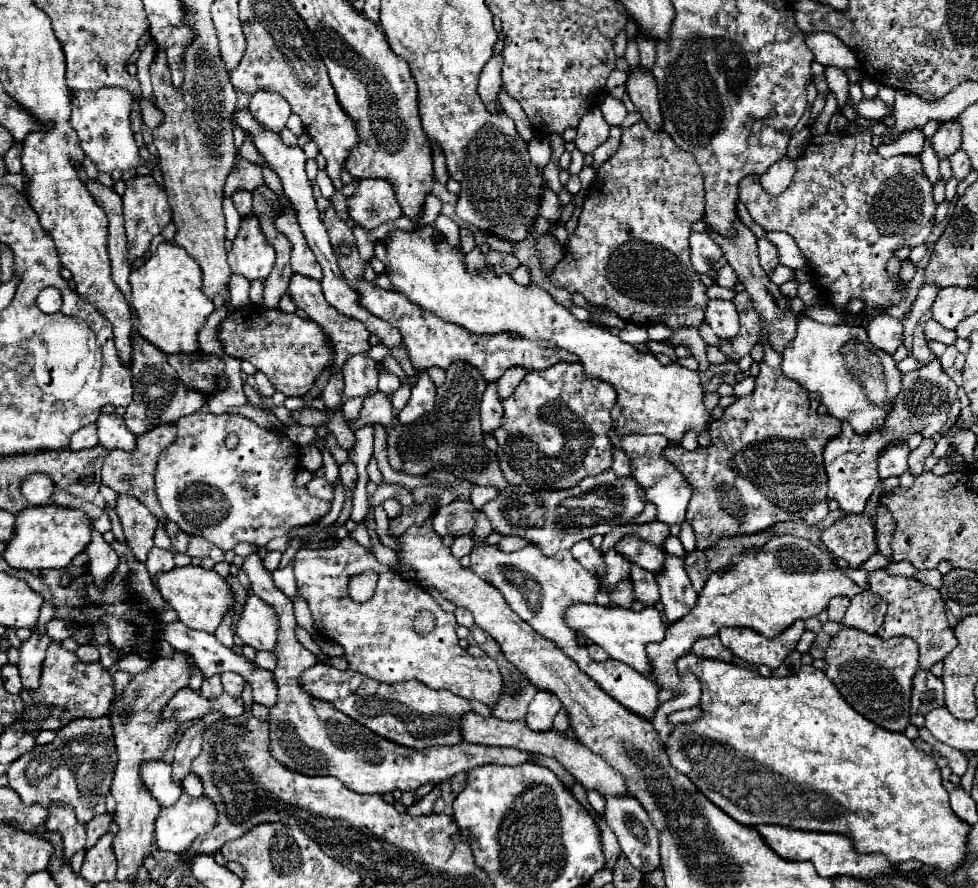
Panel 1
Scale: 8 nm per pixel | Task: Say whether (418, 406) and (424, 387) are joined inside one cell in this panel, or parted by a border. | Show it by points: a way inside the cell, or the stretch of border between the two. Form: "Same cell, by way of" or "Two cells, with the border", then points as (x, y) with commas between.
Same cell, by way of (413, 406)

